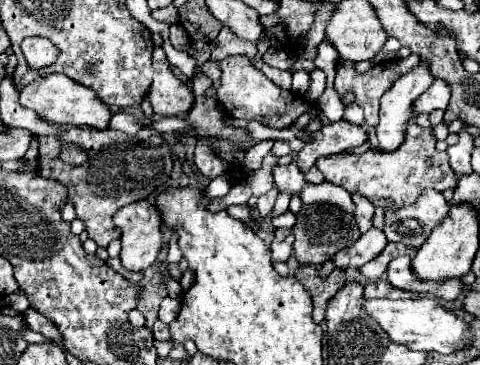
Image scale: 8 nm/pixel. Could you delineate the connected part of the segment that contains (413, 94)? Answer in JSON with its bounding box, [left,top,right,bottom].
[376,62,434,152]

